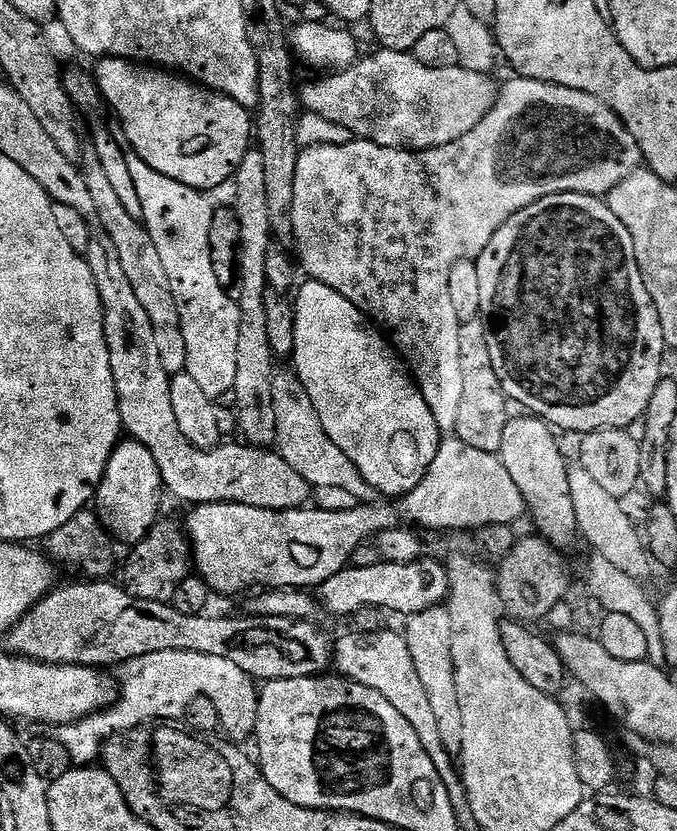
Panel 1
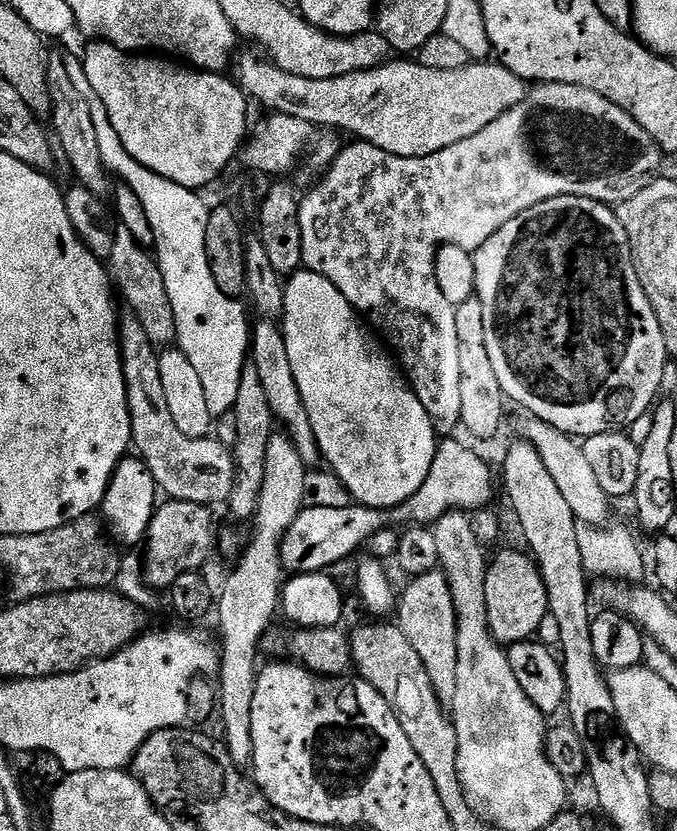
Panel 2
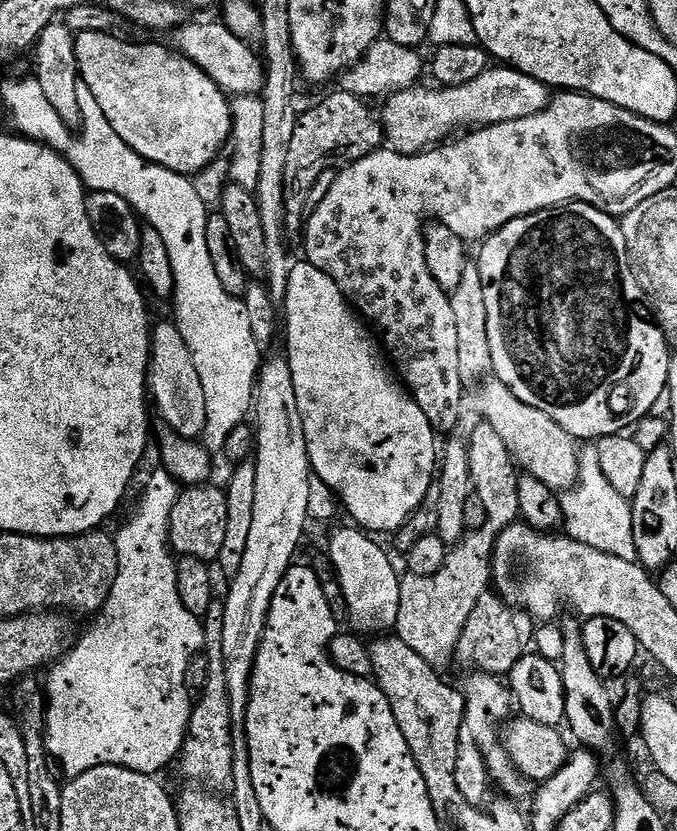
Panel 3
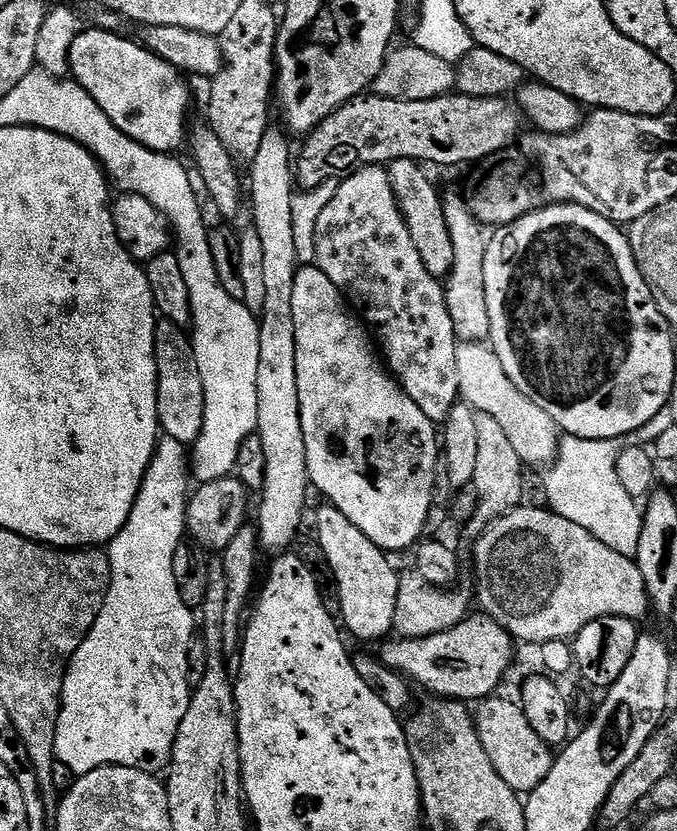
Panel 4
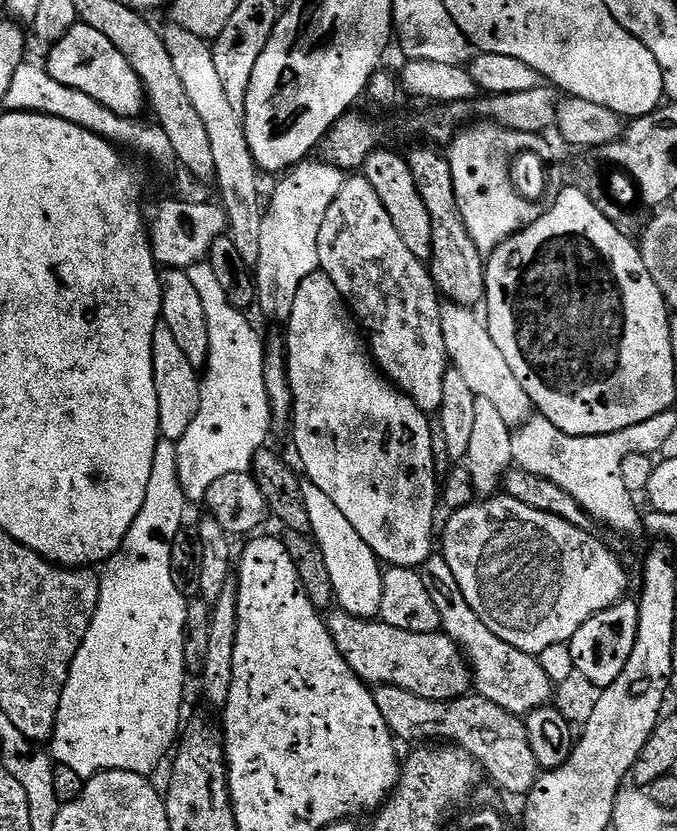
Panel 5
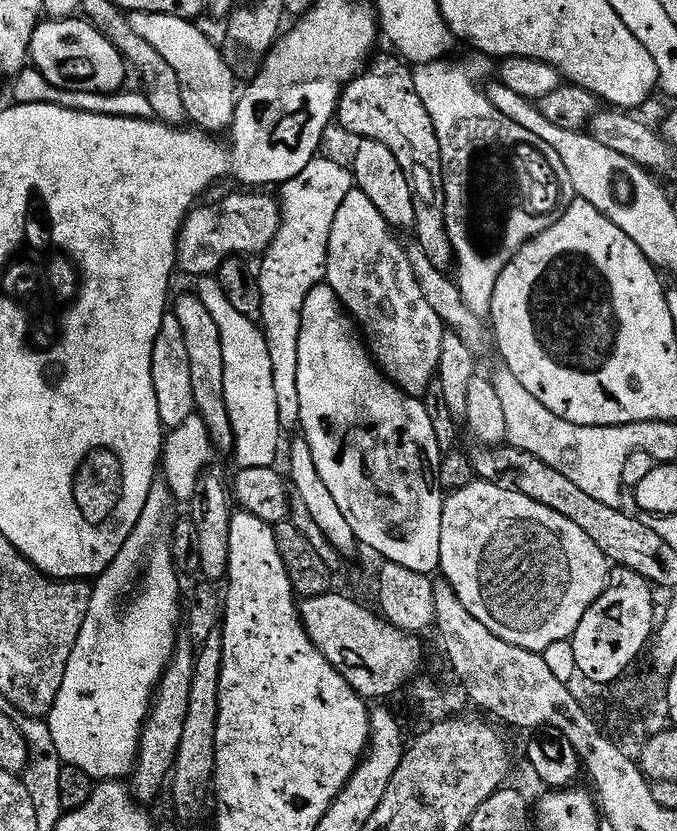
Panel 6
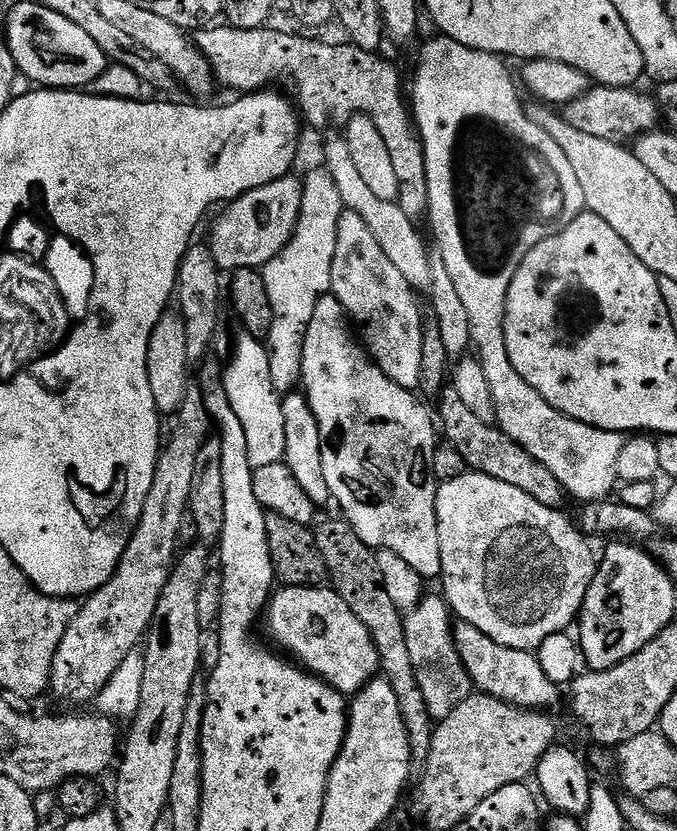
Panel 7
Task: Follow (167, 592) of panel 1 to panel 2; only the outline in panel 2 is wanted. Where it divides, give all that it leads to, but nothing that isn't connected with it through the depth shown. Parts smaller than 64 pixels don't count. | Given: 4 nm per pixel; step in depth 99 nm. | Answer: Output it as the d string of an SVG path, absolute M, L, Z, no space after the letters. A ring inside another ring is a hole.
M171 498L165 499L157 507L148 527L145 552L142 552L144 579L149 589L171 589L182 575L200 572L204 568L202 566L211 558L216 544L218 548L218 532L216 536L216 520L212 512L213 509L207 504Z

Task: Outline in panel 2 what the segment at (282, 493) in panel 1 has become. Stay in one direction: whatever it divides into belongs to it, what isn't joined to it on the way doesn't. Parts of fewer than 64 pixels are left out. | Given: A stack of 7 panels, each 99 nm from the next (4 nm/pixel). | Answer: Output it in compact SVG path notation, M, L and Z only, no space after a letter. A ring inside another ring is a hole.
M135 314L119 321L120 357L128 390L128 409L132 418L132 443L139 459L156 480L157 489L165 497L182 502L198 502L209 506L223 505L236 485L236 461L230 448L215 438L192 440L174 422L170 406L166 406L166 390L162 386L160 352L152 344L146 329Z

